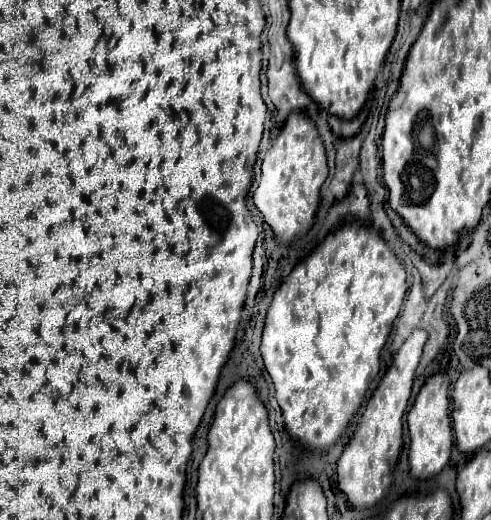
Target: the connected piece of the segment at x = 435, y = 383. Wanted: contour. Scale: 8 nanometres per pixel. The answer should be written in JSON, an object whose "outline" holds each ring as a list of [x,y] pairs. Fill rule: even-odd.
{"outline":[[[446,373],[432,375],[420,389],[410,413],[408,413],[408,433],[410,433],[410,475],[418,481],[436,477],[450,461],[452,451],[452,423],[448,419],[448,387],[450,379]]]}

